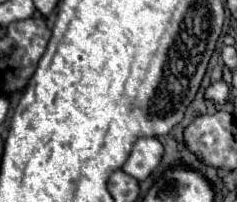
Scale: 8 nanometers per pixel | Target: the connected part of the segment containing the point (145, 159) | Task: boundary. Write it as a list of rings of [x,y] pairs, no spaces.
[[[143,137],[133,145],[133,151],[131,151],[127,163],[123,165],[123,171],[129,173],[131,177],[137,177],[139,181],[143,181],[159,167],[163,153],[165,153],[165,149],[159,143],[159,139]]]

